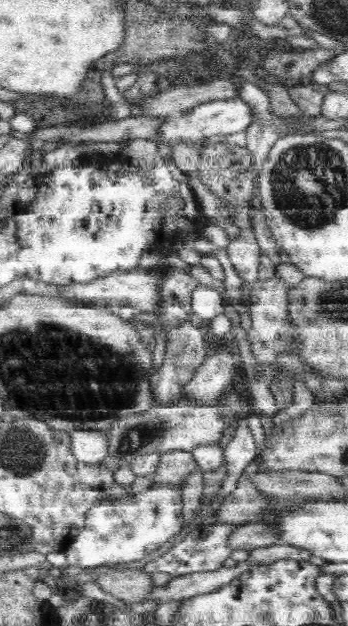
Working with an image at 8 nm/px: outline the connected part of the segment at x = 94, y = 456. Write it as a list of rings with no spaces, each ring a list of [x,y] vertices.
[[[76,429],[72,431],[73,452],[77,460],[100,464],[109,457],[109,438],[105,429]]]

